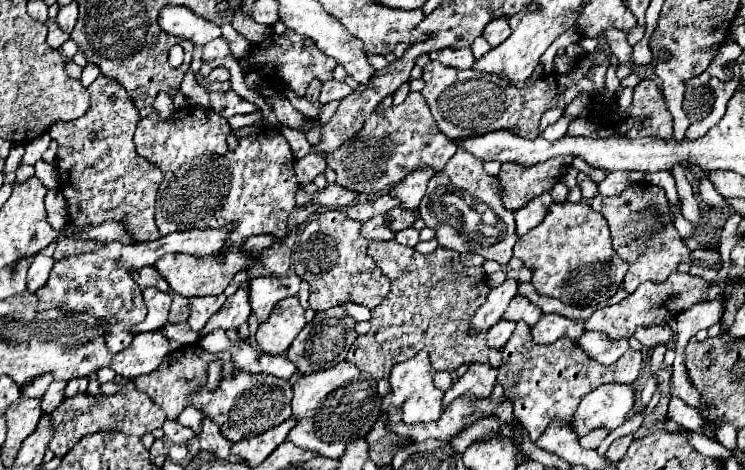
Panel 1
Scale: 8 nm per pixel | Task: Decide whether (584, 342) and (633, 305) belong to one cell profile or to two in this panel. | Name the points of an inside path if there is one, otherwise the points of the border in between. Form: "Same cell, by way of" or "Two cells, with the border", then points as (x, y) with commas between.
Two cells, with the border (585, 331), (601, 332), (607, 334), (610, 338), (613, 339), (628, 339)

